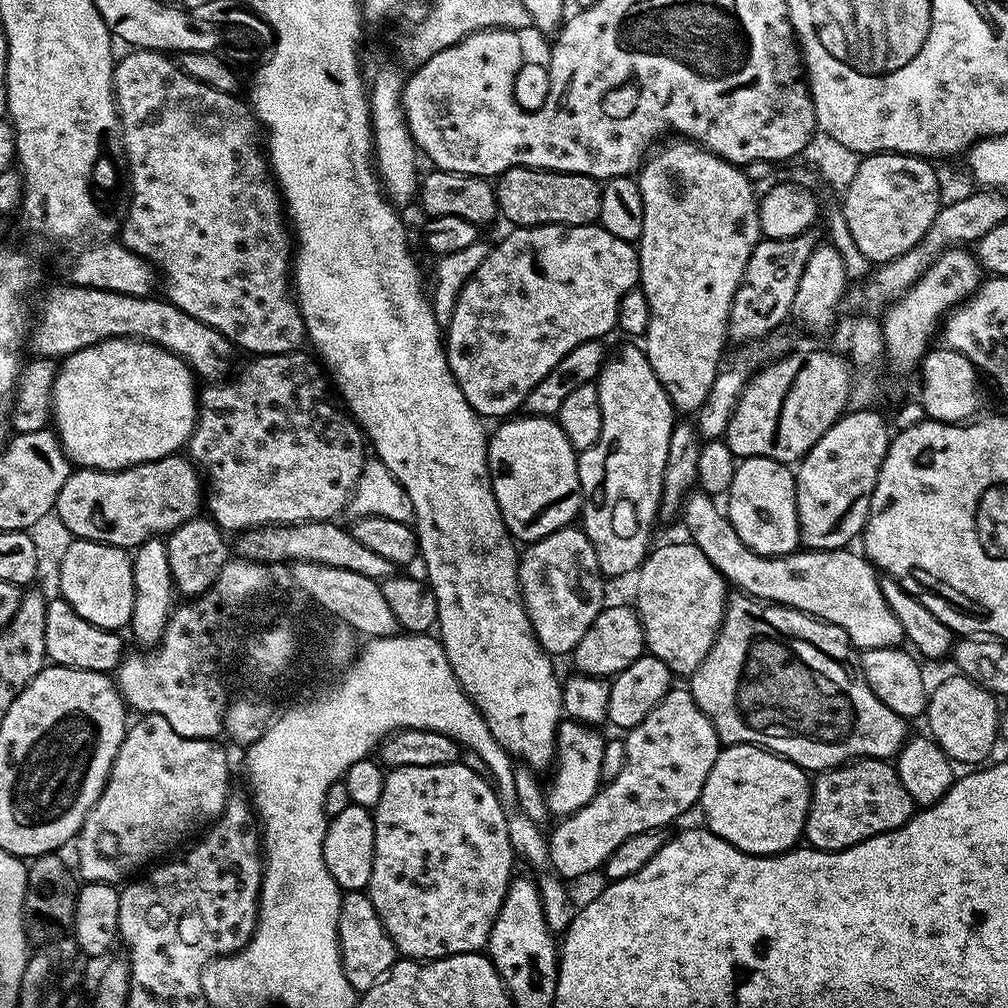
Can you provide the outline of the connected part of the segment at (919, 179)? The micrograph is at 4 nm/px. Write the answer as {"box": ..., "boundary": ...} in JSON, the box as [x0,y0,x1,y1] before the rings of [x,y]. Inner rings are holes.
{"box":[842,152,940,265],"boundary":[[[873,152],[865,155],[858,166],[854,180],[850,182],[844,196],[842,215],[854,243],[873,265],[889,264],[902,254],[906,254],[930,230],[934,218],[940,213],[937,169],[931,167],[927,159],[907,156],[905,152]]]}

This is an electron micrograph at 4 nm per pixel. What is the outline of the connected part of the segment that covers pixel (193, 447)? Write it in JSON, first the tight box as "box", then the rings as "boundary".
{"box":[186,350,366,534],"boundary":[[[297,350],[282,354],[270,354],[269,356],[253,355],[249,359],[252,361],[236,377],[234,377],[235,375],[231,377],[232,384],[212,382],[205,387],[208,388],[205,392],[203,389],[199,393],[196,429],[193,430],[192,437],[188,439],[186,452],[192,463],[206,477],[206,508],[212,511],[209,512],[211,519],[215,520],[221,529],[227,530],[229,533],[232,531],[232,534],[239,534],[249,528],[263,527],[265,524],[304,524],[307,520],[332,520],[343,508],[349,507],[356,483],[366,463],[366,455],[364,456],[366,437],[360,425],[334,399],[334,392],[330,387],[330,380],[325,369],[311,355],[308,357],[306,353],[307,351]]]}

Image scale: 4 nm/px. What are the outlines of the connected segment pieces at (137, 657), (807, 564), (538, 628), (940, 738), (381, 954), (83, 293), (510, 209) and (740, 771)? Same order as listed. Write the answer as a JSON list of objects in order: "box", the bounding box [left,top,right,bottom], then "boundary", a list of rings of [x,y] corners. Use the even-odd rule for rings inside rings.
[{"box":[114,558,270,740],"boundary":[[[229,558],[222,566],[222,574],[218,574],[215,586],[173,611],[159,644],[149,651],[152,653],[143,656],[140,652],[129,651],[114,673],[116,687],[125,705],[129,709],[137,708],[140,714],[166,718],[182,738],[212,740],[221,735],[225,702],[213,664],[216,643],[225,623],[225,613],[240,604],[245,596],[270,588],[268,572],[265,565],[255,560]]]},{"box":[682,490,905,648],"boundary":[[[693,490],[684,497],[684,507],[682,509],[682,517],[684,516],[684,524],[688,527],[691,543],[698,546],[698,550],[702,550],[702,554],[706,554],[706,558],[710,558],[712,565],[723,574],[724,579],[729,585],[734,586],[737,584],[739,591],[745,596],[753,596],[755,600],[767,600],[770,604],[785,604],[787,608],[793,608],[799,612],[805,612],[808,616],[816,616],[819,620],[825,620],[827,624],[833,624],[834,626],[842,626],[847,628],[849,636],[855,638],[857,641],[868,640],[864,642],[875,641],[879,647],[882,648],[894,648],[905,643],[904,631],[902,626],[898,622],[898,618],[894,618],[894,614],[890,610],[890,606],[886,606],[886,598],[882,598],[880,593],[880,580],[878,579],[878,572],[875,567],[859,551],[852,552],[848,548],[835,548],[834,550],[822,550],[821,548],[814,548],[811,550],[793,550],[788,553],[787,556],[759,556],[754,550],[750,550],[750,546],[746,546],[742,542],[742,538],[738,538],[738,534],[734,530],[734,526],[727,518],[727,515],[715,504],[713,497],[709,493],[703,490]]]},{"box":[518,526,606,654],"boundary":[[[569,526],[559,528],[554,534],[529,543],[525,548],[528,549],[525,552],[523,549],[518,560],[520,595],[524,598],[524,609],[528,612],[536,640],[549,654],[571,653],[572,649],[576,647],[576,643],[582,638],[582,634],[586,634],[586,630],[606,604],[606,599],[604,600],[606,580],[598,566],[594,546],[588,540],[587,534],[579,527]]]},{"box":[926,674,1002,765],"boundary":[[[952,674],[949,680],[931,689],[926,709],[927,731],[949,760],[957,765],[983,765],[992,747],[998,744],[1002,708],[996,704],[999,704],[997,697],[987,692],[981,684],[976,684],[967,676]]]},{"box":[338,891,398,994],"boundary":[[[367,891],[344,892],[340,898],[340,917],[338,918],[338,938],[340,939],[340,961],[346,974],[346,982],[357,994],[371,990],[392,970],[398,953],[374,902]]]},{"box":[30,287,234,382],"boundary":[[[67,287],[50,289],[40,304],[40,313],[37,316],[35,313],[30,328],[30,348],[36,351],[33,353],[37,357],[63,358],[104,340],[131,338],[147,340],[166,352],[181,356],[201,381],[212,382],[229,375],[228,359],[234,353],[232,341],[206,326],[206,322],[190,318],[190,314],[178,310],[178,306],[166,298],[152,300],[151,295],[127,296],[101,288]]]},{"box":[494,166,601,228],"boundary":[[[522,166],[508,168],[497,177],[494,191],[497,211],[513,227],[533,228],[535,225],[595,223],[601,212],[601,183],[592,176],[567,172],[543,172]]]},{"box":[698,744,812,856],"boundary":[[[730,744],[721,747],[718,758],[704,783],[698,804],[704,807],[708,831],[730,842],[735,848],[755,856],[777,856],[780,852],[797,847],[804,835],[804,823],[812,801],[812,780],[805,769],[792,760],[759,748],[756,744]]]}]

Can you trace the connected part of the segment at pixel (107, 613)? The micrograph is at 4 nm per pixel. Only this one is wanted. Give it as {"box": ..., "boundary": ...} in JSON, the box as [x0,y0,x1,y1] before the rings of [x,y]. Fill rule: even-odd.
{"box":[60,539,133,631],"boundary":[[[73,539],[60,567],[60,595],[88,622],[112,631],[125,629],[133,614],[133,568],[129,551],[93,540]]]}

